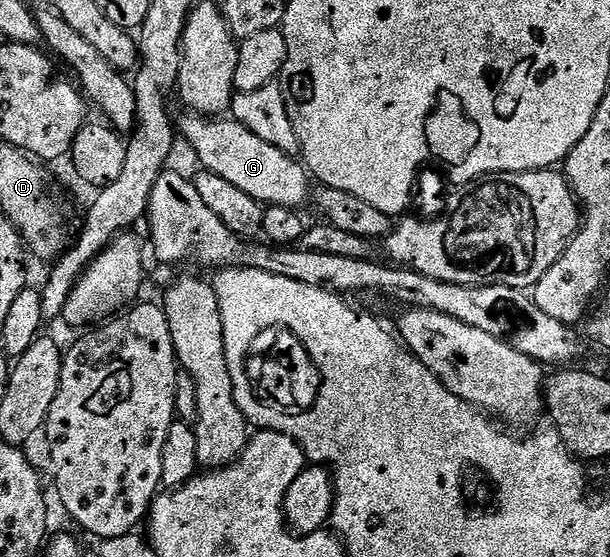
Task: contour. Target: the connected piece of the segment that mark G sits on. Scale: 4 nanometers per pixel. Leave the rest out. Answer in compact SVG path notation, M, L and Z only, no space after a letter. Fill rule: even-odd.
M184 115L188 117L179 118L178 133L181 138L188 140L190 148L196 152L196 157L201 161L203 172L218 175L218 179L226 179L230 183L234 183L234 187L246 191L246 195L250 195L250 199L259 201L265 207L280 205L283 209L299 210L300 205L309 204L310 189L308 193L309 174L306 172L305 166L293 154L278 151L278 147L270 147L270 143L266 143L266 139L262 139L258 135L254 135L244 126L243 120L224 121L228 119L209 119L203 115Z

